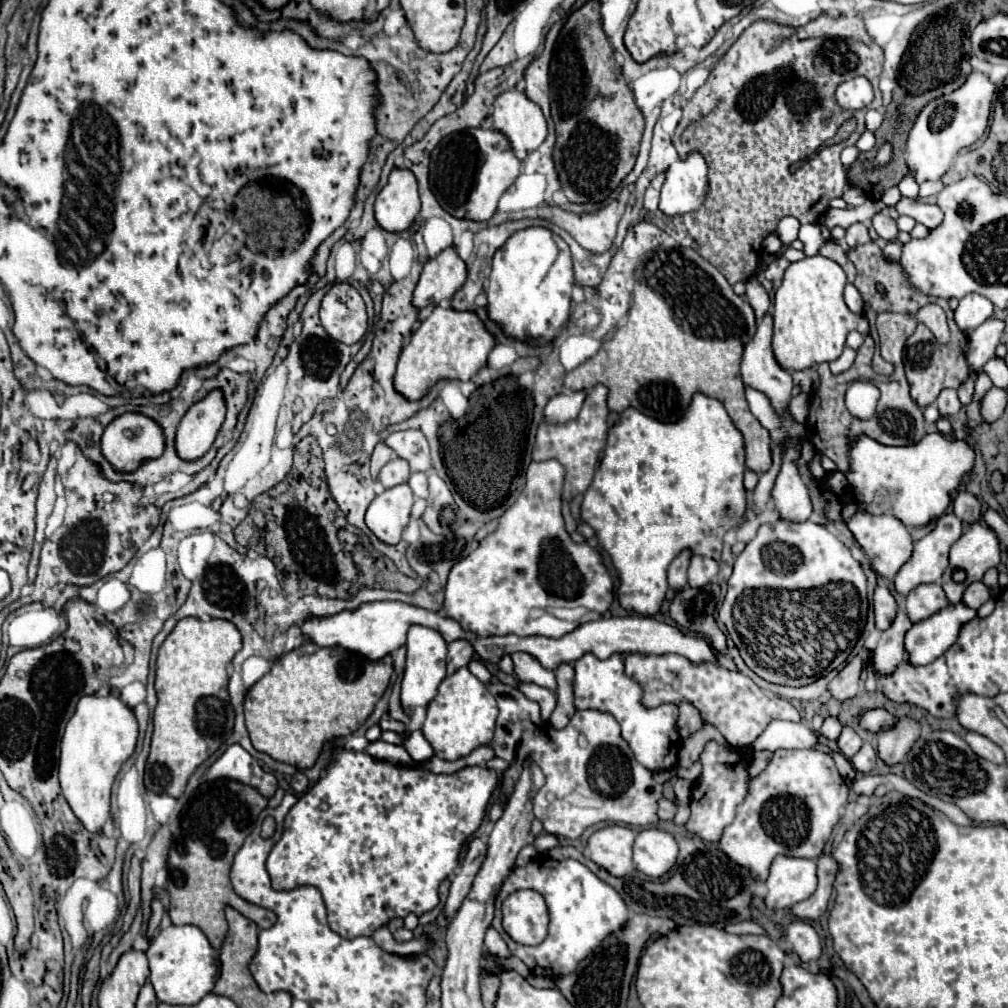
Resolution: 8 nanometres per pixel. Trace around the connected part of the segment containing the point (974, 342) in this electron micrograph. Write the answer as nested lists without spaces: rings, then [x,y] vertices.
[[[989,318],[989,322],[983,322],[973,334],[969,334],[969,346],[965,350],[965,358],[971,370],[981,370],[983,364],[995,356],[995,348],[1003,338],[1005,322],[997,318]]]

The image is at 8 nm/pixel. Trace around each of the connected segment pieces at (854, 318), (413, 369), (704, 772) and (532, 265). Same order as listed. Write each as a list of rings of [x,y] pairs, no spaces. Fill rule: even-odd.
[[[821,254],[793,262],[785,270],[783,284],[777,288],[773,300],[773,354],[781,368],[793,372],[821,362],[833,362],[841,356],[851,330],[857,330],[861,336],[869,334],[867,318],[863,314],[853,314],[843,302],[845,284],[843,268]]]
[[[435,306],[431,316],[421,322],[421,326],[411,334],[409,344],[403,348],[393,386],[407,400],[421,400],[439,380],[469,380],[485,366],[493,346],[493,336],[473,312],[457,312],[453,308],[445,310]]]
[[[709,740],[701,754],[701,776],[693,784],[691,792],[691,816],[685,822],[685,828],[707,842],[717,842],[721,838],[721,832],[725,826],[729,826],[735,818],[737,806],[745,800],[745,794],[749,792],[749,760],[751,754],[745,746],[729,746],[729,744],[717,744],[715,740]]]
[[[527,228],[515,232],[501,250],[493,256],[493,266],[489,274],[489,288],[487,288],[487,314],[489,318],[503,330],[507,338],[529,342],[531,340],[545,340],[549,344],[557,332],[565,326],[571,312],[571,288],[573,288],[573,264],[569,246],[551,230],[547,228]]]

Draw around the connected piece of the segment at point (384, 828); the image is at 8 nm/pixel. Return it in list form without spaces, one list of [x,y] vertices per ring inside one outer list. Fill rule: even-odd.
[[[335,750],[335,762],[327,768],[327,774],[313,786],[309,788],[297,804],[289,810],[285,818],[285,830],[281,840],[273,846],[269,858],[267,858],[267,872],[271,876],[271,886],[273,890],[291,890],[297,886],[315,886],[323,894],[327,914],[329,914],[329,926],[345,936],[345,938],[355,938],[355,936],[371,936],[379,926],[385,926],[391,918],[405,918],[407,914],[415,912],[417,916],[433,910],[439,904],[439,894],[437,888],[441,880],[445,880],[457,866],[459,866],[459,854],[463,844],[469,840],[469,836],[481,826],[487,802],[497,786],[497,772],[489,770],[487,766],[467,766],[455,774],[433,774],[427,768],[411,768],[411,766],[395,766],[385,760],[375,760],[365,752],[351,752],[351,750]]]

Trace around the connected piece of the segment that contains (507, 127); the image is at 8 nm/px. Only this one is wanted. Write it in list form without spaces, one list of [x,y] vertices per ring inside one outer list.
[[[519,90],[499,94],[491,118],[493,128],[509,140],[513,152],[533,152],[547,136],[547,122],[541,108]]]

